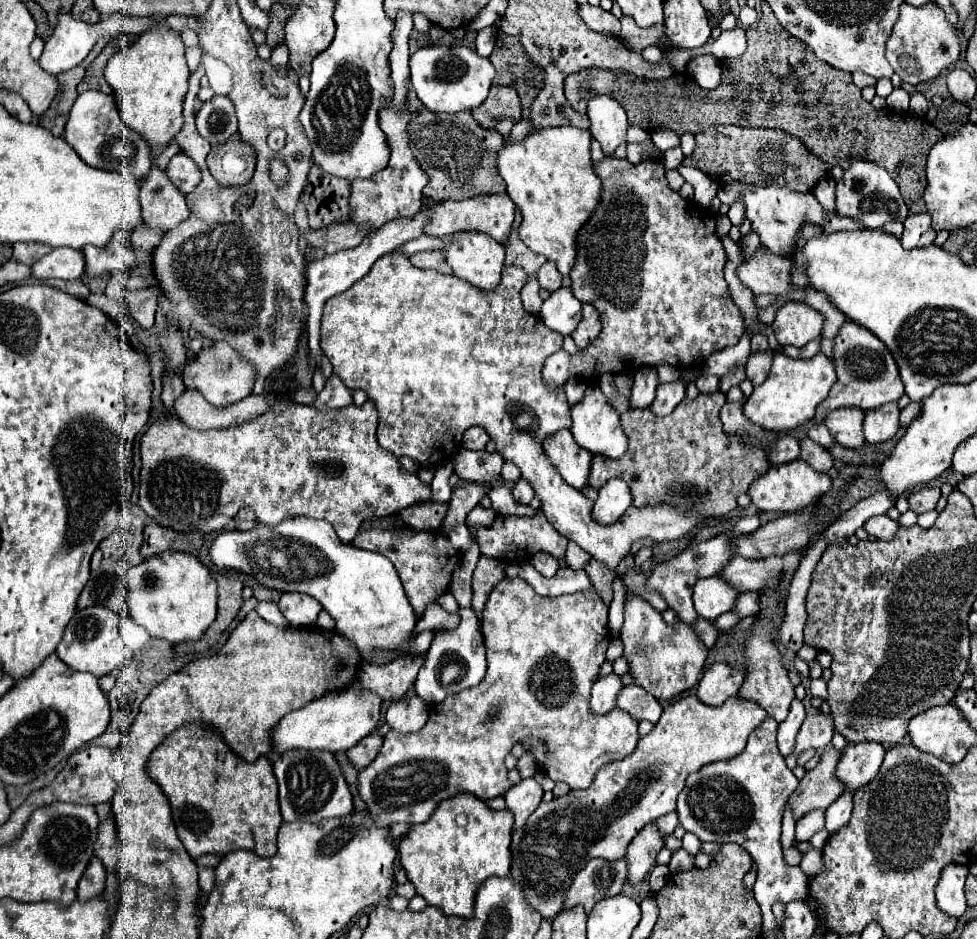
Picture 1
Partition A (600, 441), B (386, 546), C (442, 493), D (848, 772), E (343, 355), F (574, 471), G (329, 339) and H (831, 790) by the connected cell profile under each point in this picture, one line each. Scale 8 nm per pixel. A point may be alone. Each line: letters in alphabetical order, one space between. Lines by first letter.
A
B
C
D
E G
F
H

